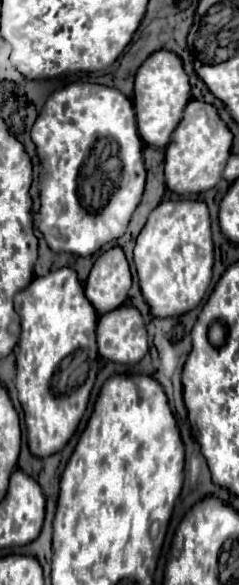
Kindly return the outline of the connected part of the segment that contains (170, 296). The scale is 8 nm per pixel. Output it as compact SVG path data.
M199 200L161 202L149 214L137 236L133 254L139 286L153 316L181 316L193 310L209 288L213 268L213 240L207 204Z

